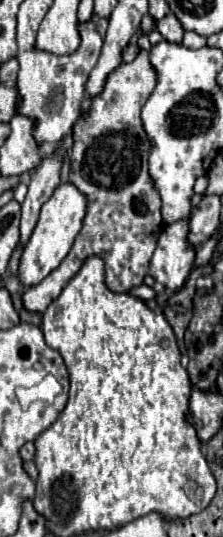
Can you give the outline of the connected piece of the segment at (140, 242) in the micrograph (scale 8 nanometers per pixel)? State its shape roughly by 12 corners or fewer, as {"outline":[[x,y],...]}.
{"outline":[[112,82],[76,122],[86,196],[64,262],[26,288],[44,312],[82,262],[140,286],[164,230],[140,110],[154,82]]}

